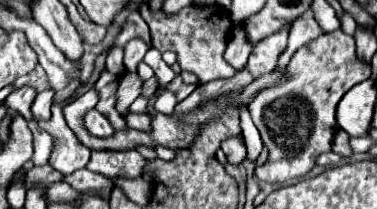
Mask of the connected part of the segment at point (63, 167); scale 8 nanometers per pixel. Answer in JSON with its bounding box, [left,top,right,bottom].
[39,103,89,175]

